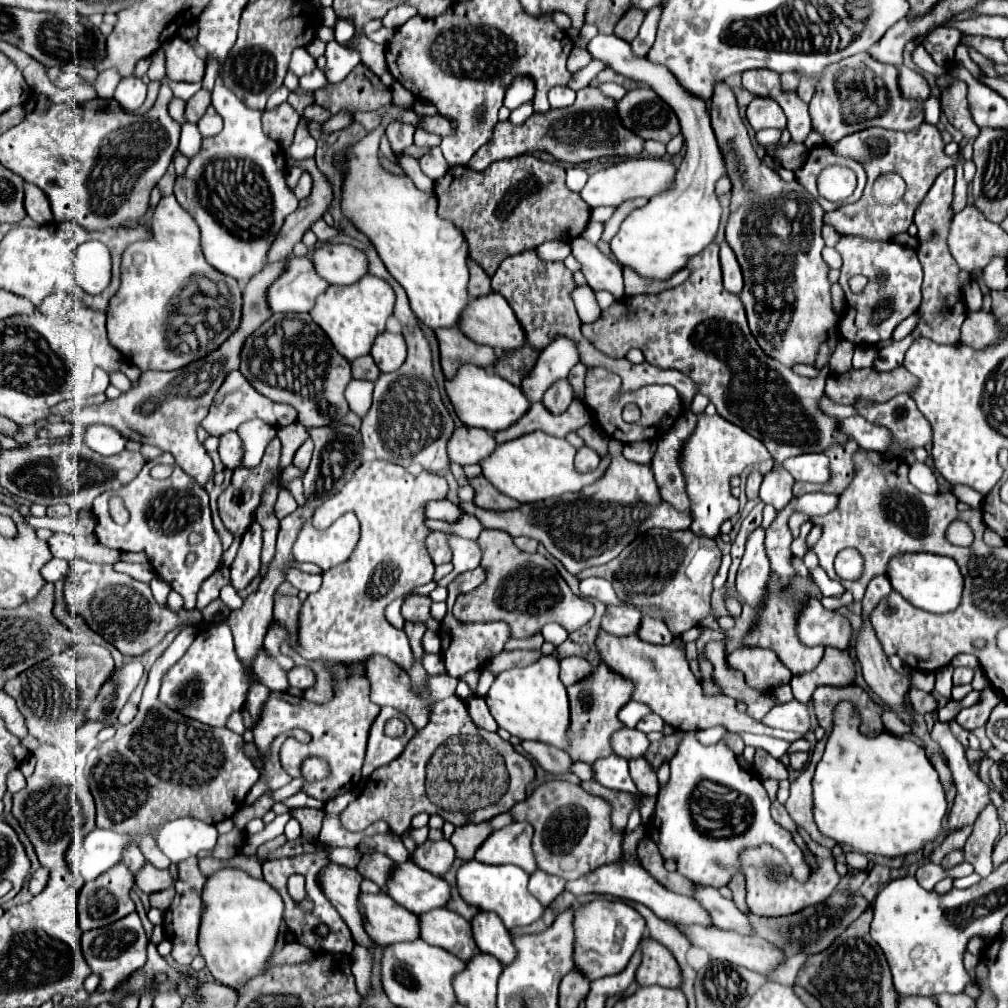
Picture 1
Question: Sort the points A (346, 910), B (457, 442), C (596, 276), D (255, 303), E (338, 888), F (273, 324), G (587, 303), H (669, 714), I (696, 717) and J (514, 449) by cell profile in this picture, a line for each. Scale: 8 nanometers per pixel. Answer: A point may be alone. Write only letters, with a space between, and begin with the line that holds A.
A E
B
C
D
F
G
H I
J

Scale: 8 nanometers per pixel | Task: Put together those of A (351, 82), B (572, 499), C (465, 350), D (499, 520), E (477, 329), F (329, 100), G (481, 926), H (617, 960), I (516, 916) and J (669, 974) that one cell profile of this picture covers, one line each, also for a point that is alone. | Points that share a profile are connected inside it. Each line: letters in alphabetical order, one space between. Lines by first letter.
A F
B D
C
E
G
H
I
J

